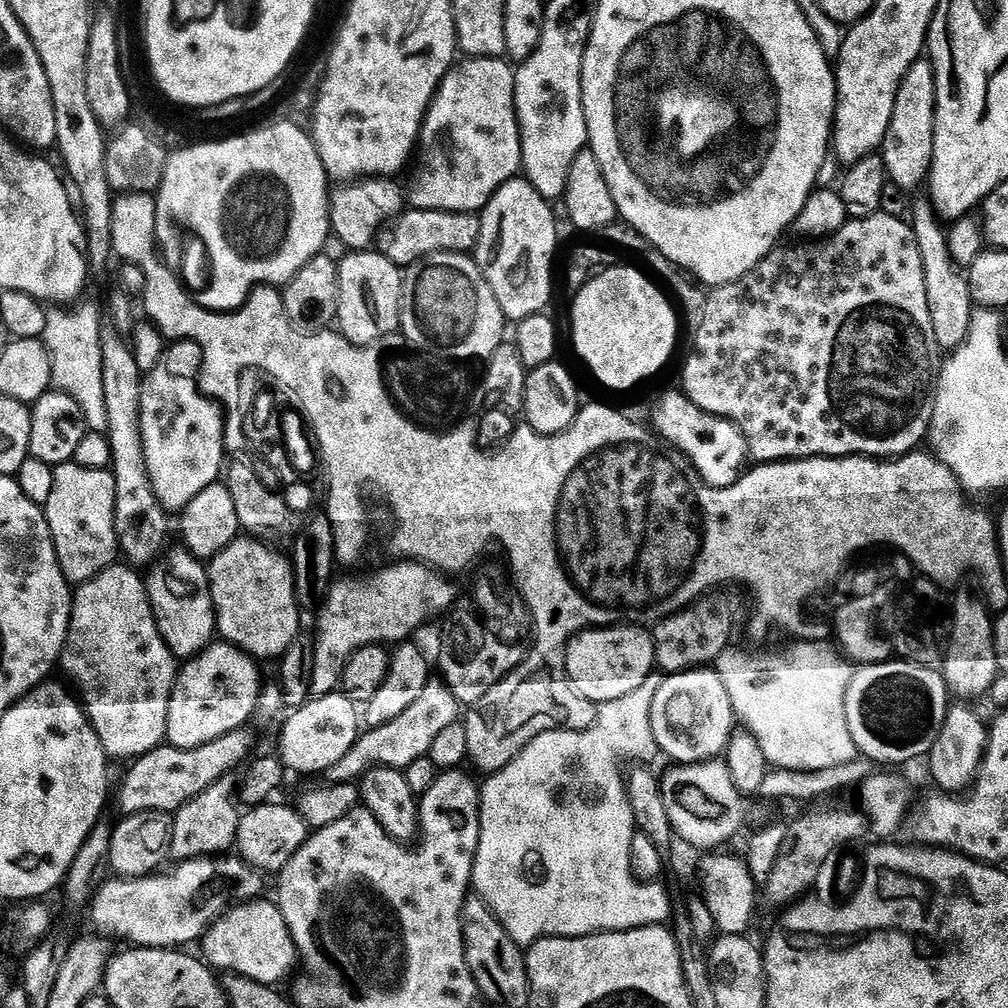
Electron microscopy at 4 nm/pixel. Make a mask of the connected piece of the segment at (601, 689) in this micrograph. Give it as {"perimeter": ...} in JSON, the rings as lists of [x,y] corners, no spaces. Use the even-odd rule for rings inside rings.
{"perimeter":[[[617,622],[603,628],[585,628],[569,640],[564,652],[564,669],[568,671],[572,684],[588,700],[596,701],[597,705],[634,691],[649,679],[648,675],[655,668],[653,633],[636,624]]]}

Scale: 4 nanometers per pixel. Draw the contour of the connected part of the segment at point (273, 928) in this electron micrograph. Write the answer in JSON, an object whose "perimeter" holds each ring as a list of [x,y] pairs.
{"perimeter":[[[264,899],[240,902],[229,908],[204,933],[202,956],[213,969],[221,973],[236,973],[254,979],[255,982],[280,986],[280,983],[291,974],[292,967],[298,964],[298,953],[279,903]]]}

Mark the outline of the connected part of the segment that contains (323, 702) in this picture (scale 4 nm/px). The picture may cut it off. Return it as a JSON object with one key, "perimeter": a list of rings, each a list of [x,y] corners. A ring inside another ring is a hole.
{"perimeter":[[[334,690],[313,697],[301,708],[293,709],[278,734],[277,751],[281,765],[298,774],[327,773],[330,766],[349,753],[360,737],[362,722],[356,708],[357,703],[347,693]]]}

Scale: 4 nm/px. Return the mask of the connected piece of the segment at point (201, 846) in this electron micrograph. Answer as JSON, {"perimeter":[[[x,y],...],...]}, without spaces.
{"perimeter":[[[225,778],[217,784],[211,784],[209,788],[202,790],[202,794],[186,802],[186,806],[182,806],[172,816],[174,831],[168,851],[173,861],[211,858],[217,854],[227,853],[235,845],[242,812],[241,809],[236,809],[238,800],[234,795],[234,784],[230,781],[231,779]]]}

